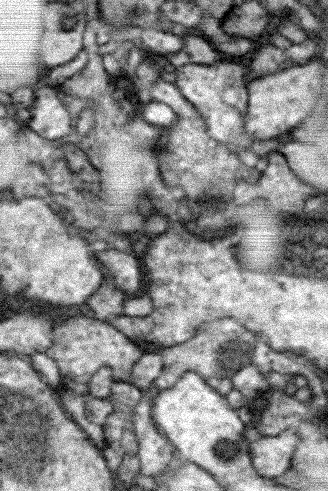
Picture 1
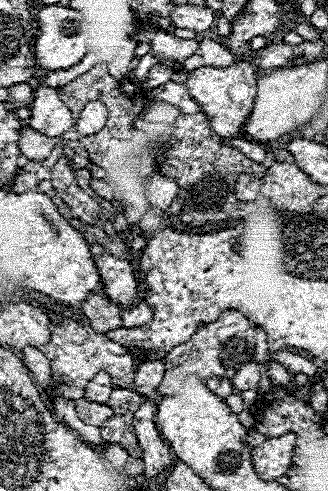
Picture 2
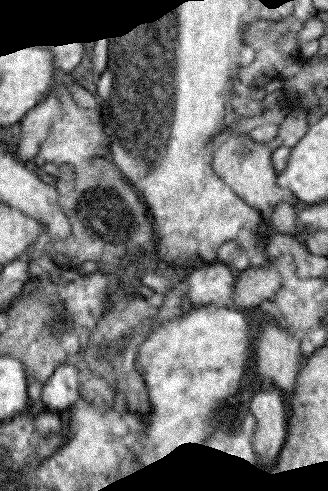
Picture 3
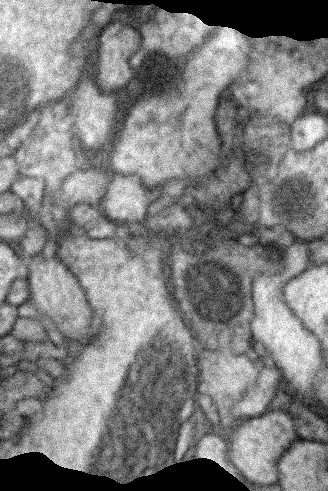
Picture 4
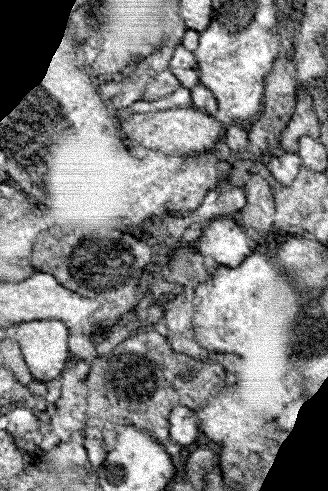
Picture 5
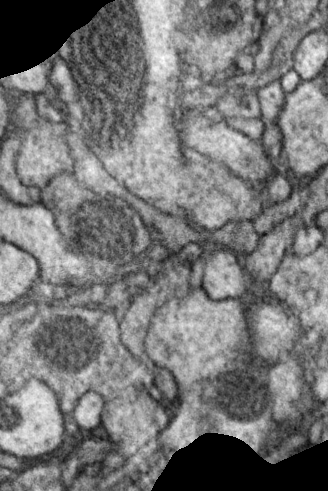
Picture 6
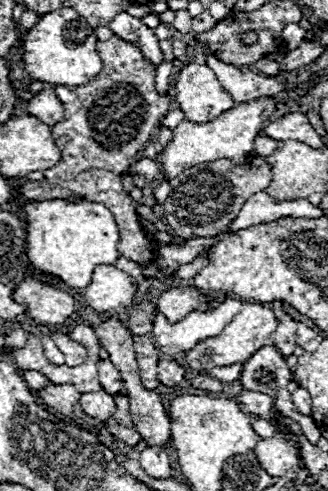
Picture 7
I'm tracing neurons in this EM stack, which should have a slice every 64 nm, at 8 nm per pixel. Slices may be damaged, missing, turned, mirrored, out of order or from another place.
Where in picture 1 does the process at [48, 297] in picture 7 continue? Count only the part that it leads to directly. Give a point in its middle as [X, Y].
[26, 335]

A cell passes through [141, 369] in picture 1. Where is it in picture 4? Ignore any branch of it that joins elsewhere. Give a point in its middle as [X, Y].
[32, 241]

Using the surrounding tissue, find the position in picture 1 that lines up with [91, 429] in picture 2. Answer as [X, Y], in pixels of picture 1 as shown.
[94, 426]

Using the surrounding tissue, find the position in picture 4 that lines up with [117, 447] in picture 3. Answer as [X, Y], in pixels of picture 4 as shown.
[258, 73]

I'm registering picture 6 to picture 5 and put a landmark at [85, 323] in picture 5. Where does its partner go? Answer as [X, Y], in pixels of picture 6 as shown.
[57, 272]

